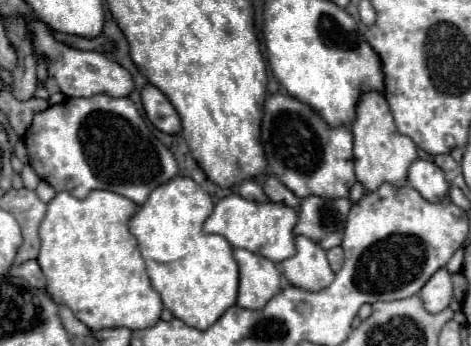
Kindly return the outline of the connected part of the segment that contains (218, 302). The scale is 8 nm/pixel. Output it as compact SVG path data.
M177 176L157 186L149 194L147 202L141 204L129 220L129 232L135 236L139 244L151 286L159 292L163 306L171 310L175 318L199 330L207 330L209 326L213 326L213 322L217 322L217 318L221 318L221 314L235 304L237 284L239 284L237 262L233 258L233 252L229 250L229 242L225 242L225 238L209 238L203 232L205 218L209 218L211 212L213 212L211 196L191 178Z

